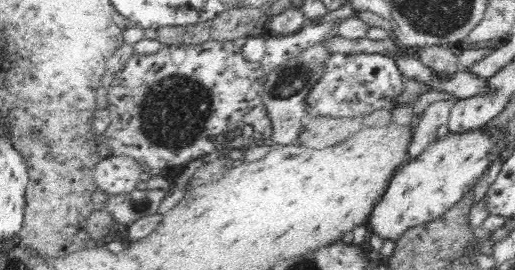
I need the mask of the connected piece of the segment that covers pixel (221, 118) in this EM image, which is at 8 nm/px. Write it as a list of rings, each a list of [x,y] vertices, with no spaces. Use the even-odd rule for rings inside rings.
[[[210,38],[201,44],[162,45],[156,53],[150,55],[140,55],[134,51],[123,67],[113,74],[115,78],[107,88],[106,107],[112,116],[112,125],[105,131],[111,155],[130,155],[142,163],[146,161],[146,165],[150,165],[148,168],[160,165],[158,161],[162,157],[161,169],[166,171],[174,169],[174,165],[184,165],[212,153],[217,149],[214,145],[216,135],[239,133],[245,125],[254,130],[252,141],[270,139],[272,135],[272,124],[259,100],[266,74],[259,62],[246,61],[242,57],[241,49],[234,46],[232,40],[216,41]],[[120,113],[128,119],[118,123]],[[130,143],[140,145],[144,149],[124,149],[124,145],[129,146]]]

